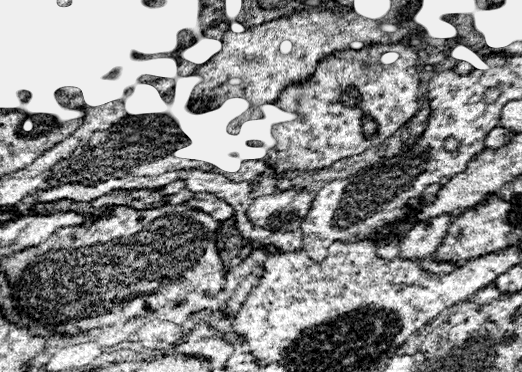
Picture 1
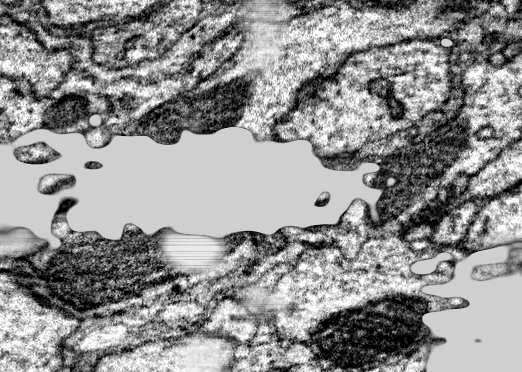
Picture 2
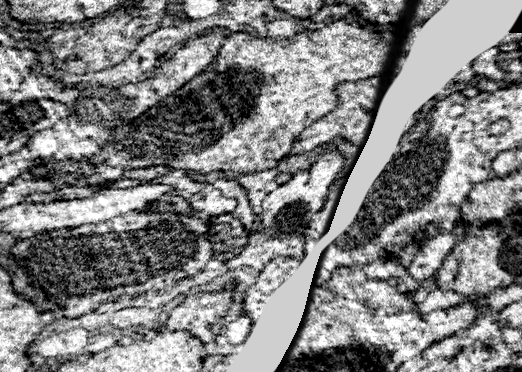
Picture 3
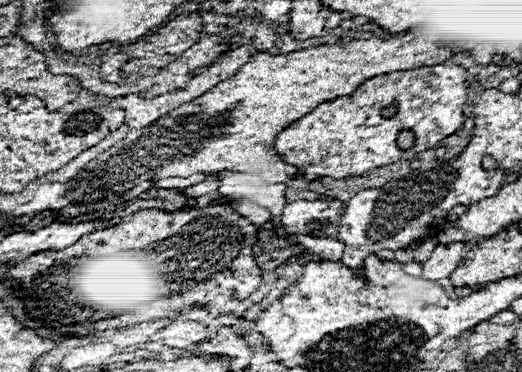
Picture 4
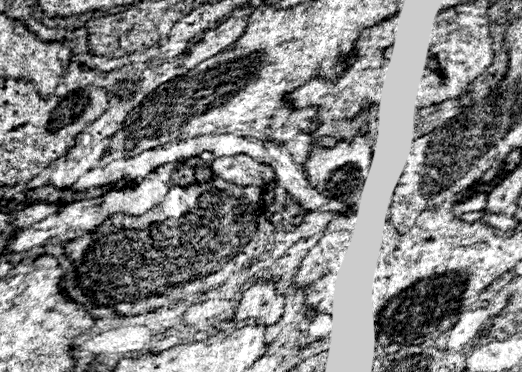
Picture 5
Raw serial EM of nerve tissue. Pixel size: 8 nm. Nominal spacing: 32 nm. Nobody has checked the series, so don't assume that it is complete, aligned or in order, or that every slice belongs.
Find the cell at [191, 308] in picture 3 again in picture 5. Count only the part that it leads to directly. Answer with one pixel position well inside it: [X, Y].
[258, 300]

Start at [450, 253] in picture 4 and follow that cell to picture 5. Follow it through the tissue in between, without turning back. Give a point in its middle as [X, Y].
[505, 194]

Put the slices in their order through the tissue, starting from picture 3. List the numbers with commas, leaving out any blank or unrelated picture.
3, 5, 2, 1, 4

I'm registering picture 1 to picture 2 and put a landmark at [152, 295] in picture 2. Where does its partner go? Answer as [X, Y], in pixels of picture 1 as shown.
[124, 312]

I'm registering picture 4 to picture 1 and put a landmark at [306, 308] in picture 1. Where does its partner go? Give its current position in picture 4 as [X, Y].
[336, 314]

